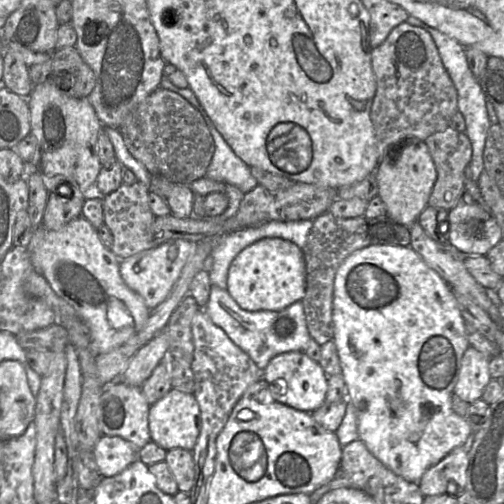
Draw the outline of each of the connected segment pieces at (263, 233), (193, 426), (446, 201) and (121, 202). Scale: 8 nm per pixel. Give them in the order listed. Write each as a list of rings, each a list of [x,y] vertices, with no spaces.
[[[313,220],[270,221],[261,226],[248,227],[222,235],[213,248],[210,256],[213,264],[209,271],[212,284],[207,305],[202,308],[212,322],[220,327],[227,336],[255,362],[258,368],[264,370],[270,360],[281,353],[290,351],[306,351],[310,334],[307,328],[303,304],[297,301],[281,311],[247,311],[242,309],[227,290],[229,267],[234,258],[244,248],[254,242],[270,237],[289,240],[301,249],[305,246]]]
[[[172,388],[163,398],[150,405],[149,431],[151,440],[165,450],[183,448],[192,451],[201,429],[199,404],[192,393]]]
[[[448,127],[427,137],[425,143],[437,171],[437,178],[429,197],[428,206],[449,211],[457,205],[462,196],[465,182],[467,179],[470,179],[471,141],[465,132]]]
[[[137,181],[131,185],[122,184],[104,197],[104,224],[108,226],[113,235],[113,244],[110,249],[120,261],[155,247],[151,229],[155,215],[149,206],[149,193],[150,190]]]

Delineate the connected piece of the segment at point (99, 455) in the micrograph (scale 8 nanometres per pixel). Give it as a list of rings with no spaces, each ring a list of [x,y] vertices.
[[[101,436],[93,448],[96,464],[103,477],[126,469],[138,458],[138,449],[119,436]]]

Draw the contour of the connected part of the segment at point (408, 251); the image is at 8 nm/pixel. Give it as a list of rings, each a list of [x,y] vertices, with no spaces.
[[[372,245],[350,254],[338,268],[334,279],[332,321],[335,343],[341,374],[346,384],[346,397],[353,404],[357,414],[359,439],[364,442],[370,453],[382,464],[409,482],[418,484],[422,475],[430,467],[438,464],[455,448],[471,441],[472,429],[464,417],[452,409],[453,389],[458,381],[461,360],[469,347],[468,329],[457,302],[457,294],[448,283],[427,266],[419,254],[411,247]]]

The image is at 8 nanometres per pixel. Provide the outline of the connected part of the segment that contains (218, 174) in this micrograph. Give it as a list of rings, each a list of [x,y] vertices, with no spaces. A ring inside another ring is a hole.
[[[163,74],[160,87],[175,92],[188,100],[202,115],[214,139],[215,149],[211,162],[206,171],[206,178],[228,183],[247,193],[258,185],[251,173],[250,167],[241,160],[216,129],[207,112],[200,104],[194,92],[188,88],[179,88]]]

